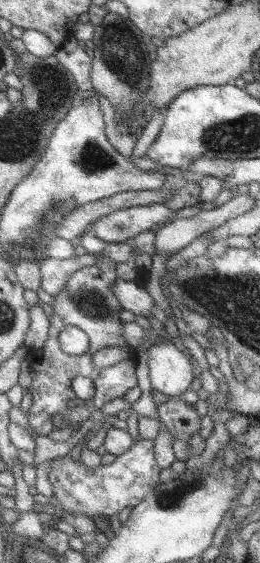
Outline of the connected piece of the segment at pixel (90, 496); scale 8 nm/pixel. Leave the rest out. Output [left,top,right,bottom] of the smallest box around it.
[49,439,160,519]

